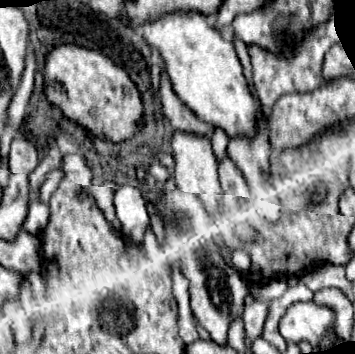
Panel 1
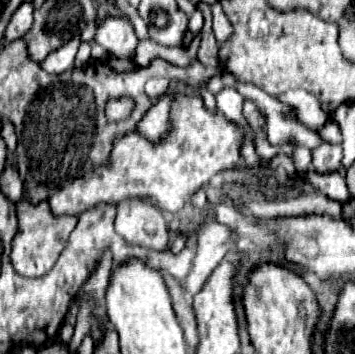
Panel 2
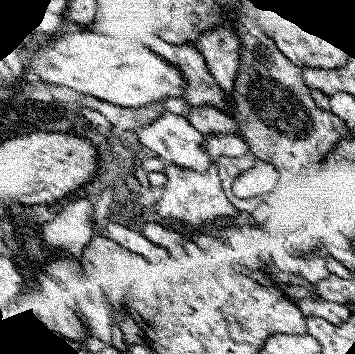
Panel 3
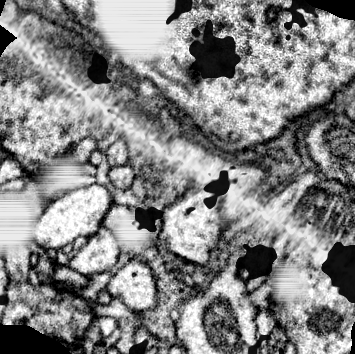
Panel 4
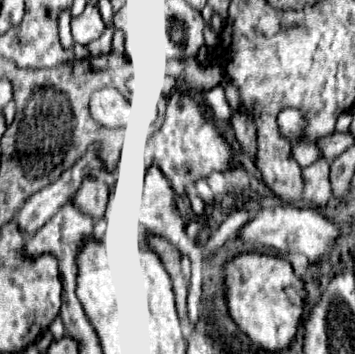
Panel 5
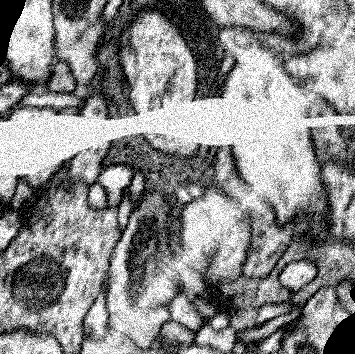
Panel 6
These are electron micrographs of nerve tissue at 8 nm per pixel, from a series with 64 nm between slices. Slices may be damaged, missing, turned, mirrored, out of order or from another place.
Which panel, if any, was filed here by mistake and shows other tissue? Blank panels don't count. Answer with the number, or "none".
4

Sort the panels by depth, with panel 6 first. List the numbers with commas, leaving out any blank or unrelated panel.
6, 1, 3, 5, 2

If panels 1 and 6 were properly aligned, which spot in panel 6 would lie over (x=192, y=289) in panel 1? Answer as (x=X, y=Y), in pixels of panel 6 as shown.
(x=117, y=288)

